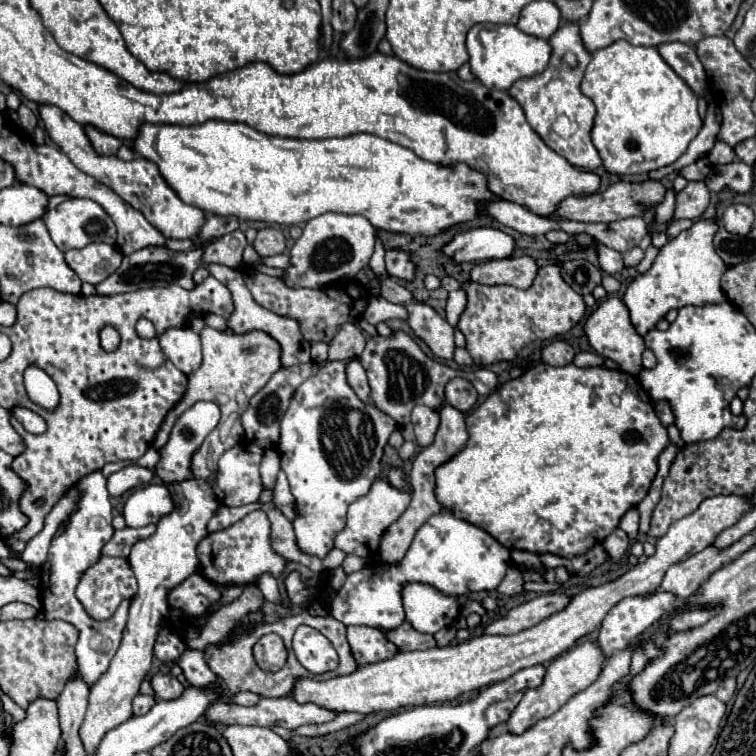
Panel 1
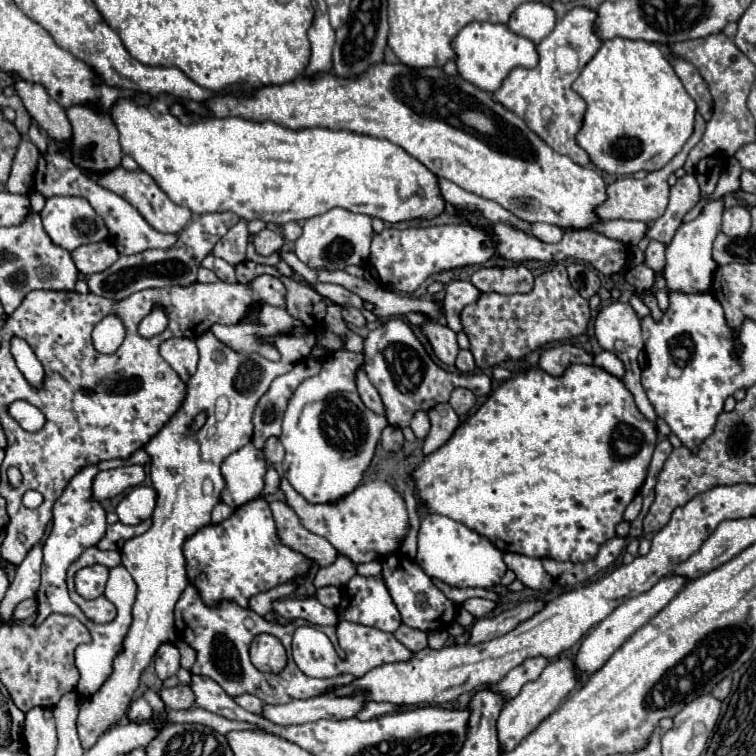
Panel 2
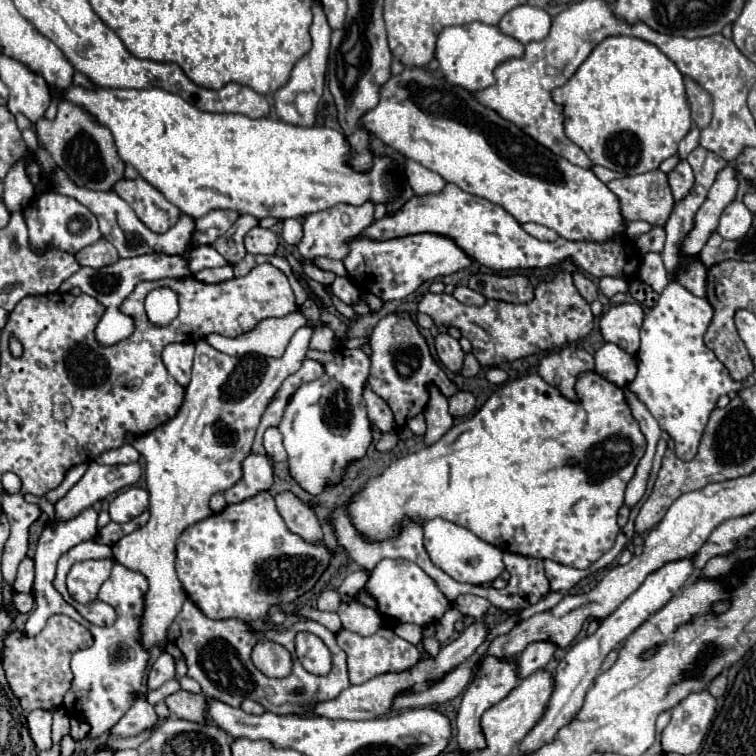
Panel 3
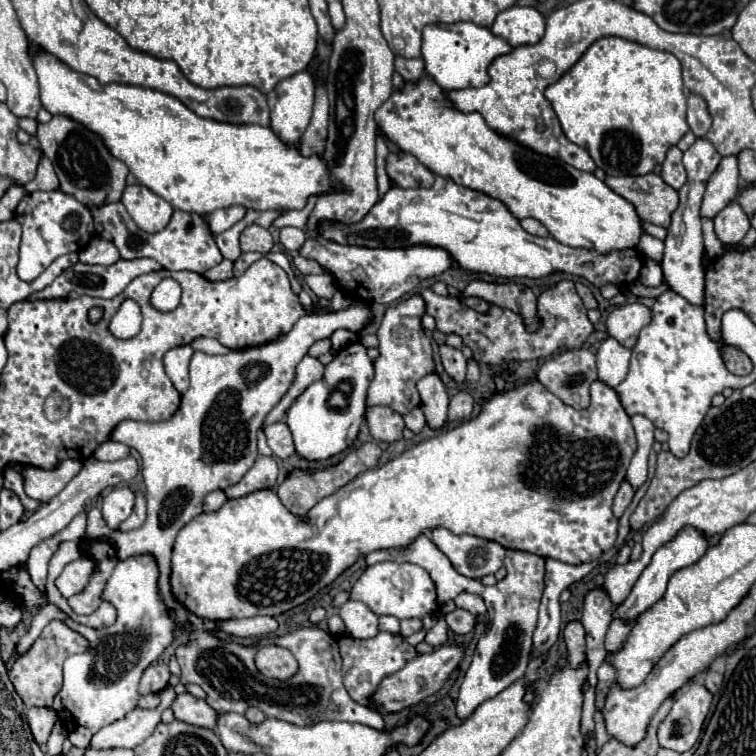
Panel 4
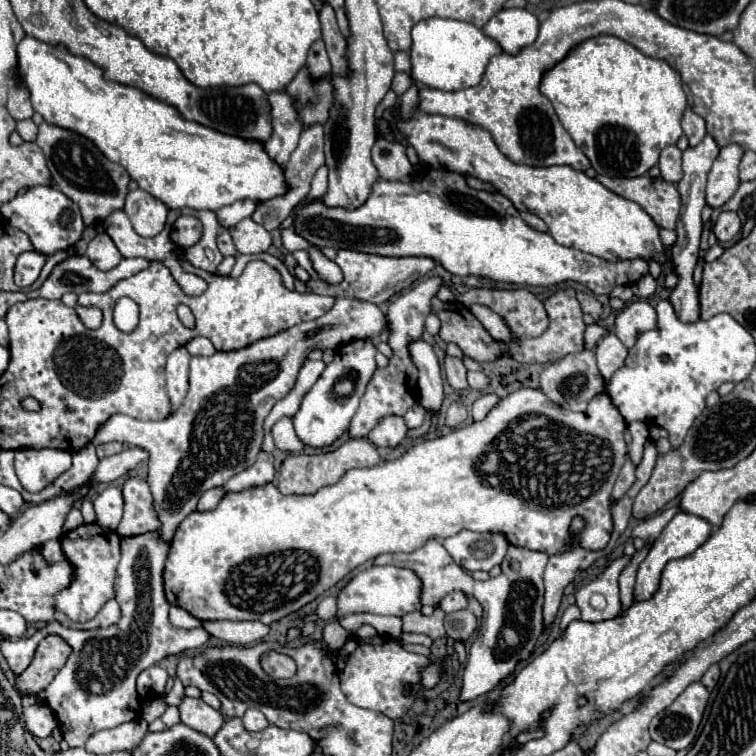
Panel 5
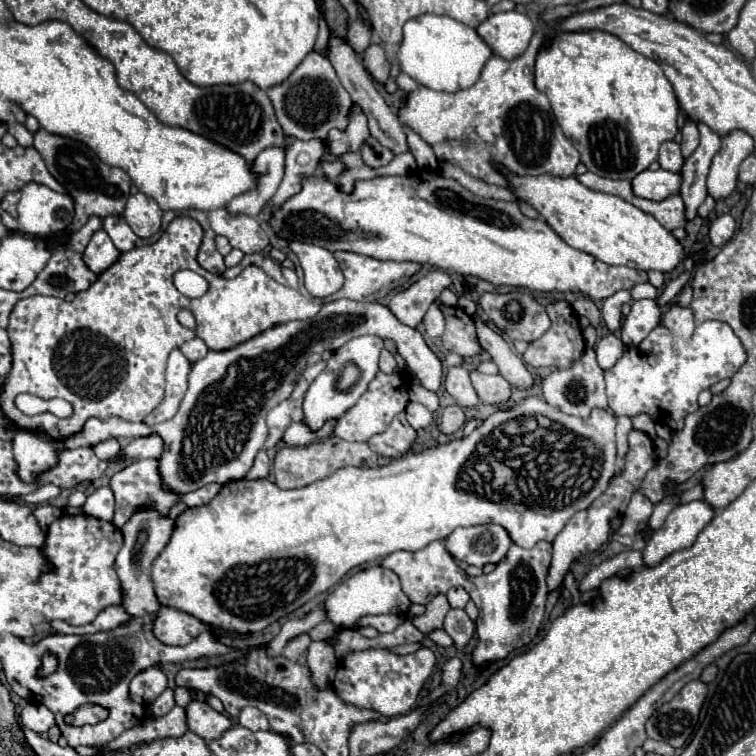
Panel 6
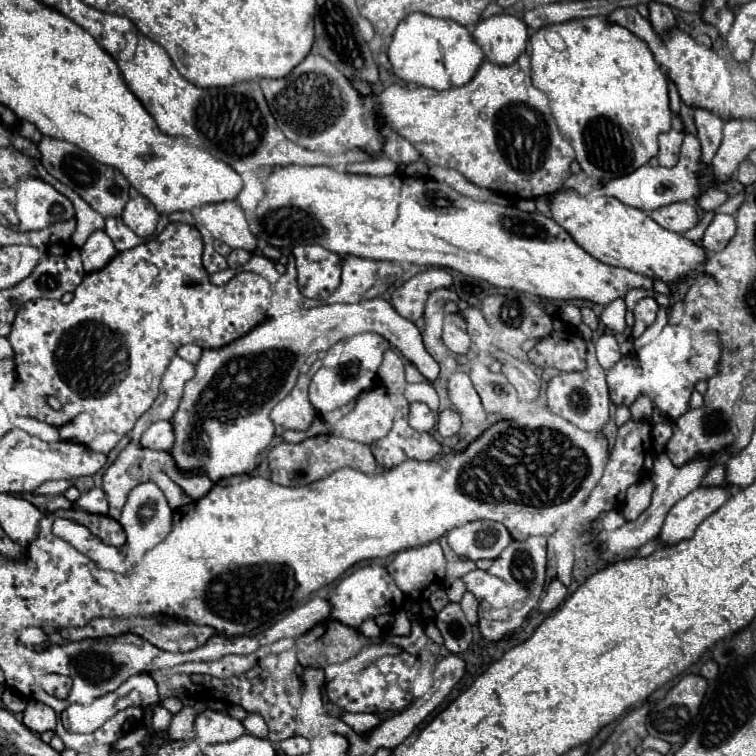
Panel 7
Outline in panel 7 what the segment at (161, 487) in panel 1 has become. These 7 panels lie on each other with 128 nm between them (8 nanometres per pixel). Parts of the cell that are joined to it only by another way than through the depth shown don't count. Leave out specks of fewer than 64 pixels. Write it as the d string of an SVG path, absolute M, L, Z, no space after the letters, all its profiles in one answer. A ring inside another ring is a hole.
M92 488L90 492L82 494L80 500L76 502L76 506L84 512L92 512L92 514L108 514L108 500L102 488Z

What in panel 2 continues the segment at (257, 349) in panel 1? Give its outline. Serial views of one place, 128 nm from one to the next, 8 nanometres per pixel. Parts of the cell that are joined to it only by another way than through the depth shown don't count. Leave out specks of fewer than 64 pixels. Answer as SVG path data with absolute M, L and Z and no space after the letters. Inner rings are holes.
M210 330L204 332L202 336L198 336L196 344L198 344L198 350L200 350L200 362L198 362L196 374L186 384L188 386L186 400L180 406L180 410L170 418L170 422L144 446L144 450L150 454L150 476L152 476L152 484L154 484L154 488L158 492L158 500L156 500L156 510L152 514L150 530L146 534L142 534L142 536L134 536L122 548L122 564L132 574L132 578L134 578L134 582L138 586L136 602L134 602L134 608L132 608L132 618L134 620L132 620L132 626L130 626L130 630L128 630L128 634L124 638L120 654L114 658L114 670L112 670L110 678L102 684L102 688L96 694L88 696L82 702L82 708L80 708L80 714L78 714L78 736L82 740L82 748L84 750L92 748L92 744L96 744L96 740L112 724L116 724L126 714L126 710L128 710L128 706L132 702L132 696L134 696L134 692L136 692L136 688L140 684L140 676L148 668L148 664L152 662L158 646L164 644L164 642L174 643L178 640L179 635L174 624L174 604L176 604L176 600L180 598L180 594L184 592L184 588L190 582L188 574L186 574L186 556L182 552L182 546L190 536L194 536L198 530L202 530L204 526L210 524L210 512L220 502L220 492L224 488L224 478L220 474L220 462L228 454L240 450L242 446L246 446L252 440L252 412L254 412L254 406L260 400L260 396L268 390L270 382L276 376L282 376L284 372L290 372L292 366L298 360L306 358L310 354L310 348L316 344L316 336L312 336L312 332L298 332L298 334L292 334L292 336L274 336L274 338L260 336L260 340L264 344L276 346L276 350L280 352L280 360L278 362L266 360L258 352L250 352L250 354L236 352L230 346L226 346L224 342L220 342ZM220 394L224 394L230 400L230 412L226 414L226 418L222 422L216 422L214 418L208 418L206 426L198 434L188 430L188 424L192 422L192 418L200 410L206 410L208 414L214 416L214 404L216 404L216 398ZM206 478L210 478L212 484L214 484L214 492L210 496L204 494L204 490L202 490Z

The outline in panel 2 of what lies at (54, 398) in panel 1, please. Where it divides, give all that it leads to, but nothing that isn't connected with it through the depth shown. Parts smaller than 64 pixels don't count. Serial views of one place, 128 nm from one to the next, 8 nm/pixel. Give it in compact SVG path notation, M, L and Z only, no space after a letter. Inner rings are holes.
M14 338L12 340L12 356L20 368L20 372L24 374L24 378L28 380L28 384L36 390L40 390L44 386L44 368L42 364L38 362L36 354L32 352L32 348L20 340L20 338Z

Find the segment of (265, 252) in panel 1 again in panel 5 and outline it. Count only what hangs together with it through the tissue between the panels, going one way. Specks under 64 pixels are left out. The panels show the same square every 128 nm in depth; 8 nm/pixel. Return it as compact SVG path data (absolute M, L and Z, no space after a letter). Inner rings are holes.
M252 216L244 218L240 224L228 228L228 230L230 230L240 254L260 254L260 252L266 252L272 244L270 232L264 226L256 224L252 220Z

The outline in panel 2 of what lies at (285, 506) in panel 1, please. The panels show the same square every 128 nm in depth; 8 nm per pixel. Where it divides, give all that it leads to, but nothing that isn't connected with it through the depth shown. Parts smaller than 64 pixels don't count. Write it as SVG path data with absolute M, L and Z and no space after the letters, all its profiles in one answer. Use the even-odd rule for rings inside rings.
M282 478L282 492L286 496L286 504L298 514L302 524L308 526L310 532L324 536L340 554L348 556L354 564L364 564L370 560L380 560L386 554L392 554L394 548L402 544L408 532L408 512L400 492L396 492L388 482L372 480L358 486L352 494L344 496L340 502L314 506L308 504L286 478Z

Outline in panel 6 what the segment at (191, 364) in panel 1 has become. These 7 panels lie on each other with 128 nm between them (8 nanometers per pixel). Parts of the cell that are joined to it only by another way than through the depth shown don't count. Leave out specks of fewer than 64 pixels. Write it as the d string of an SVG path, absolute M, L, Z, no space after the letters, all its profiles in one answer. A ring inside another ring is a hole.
M172 350L166 366L166 394L162 404L144 420L146 424L156 424L172 418L178 412L178 406L184 398L184 392L188 388L188 372L190 372L190 360L180 352Z

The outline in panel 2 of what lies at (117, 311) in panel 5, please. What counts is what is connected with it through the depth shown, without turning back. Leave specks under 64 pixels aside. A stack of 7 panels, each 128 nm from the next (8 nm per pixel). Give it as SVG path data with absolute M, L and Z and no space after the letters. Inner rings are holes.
M220 212L220 214L202 214L196 216L180 234L178 240L172 248L164 250L144 250L132 256L120 256L112 268L90 276L88 286L92 294L112 298L112 300L122 300L134 292L154 288L154 280L168 280L170 284L176 286L190 286L196 282L196 272L202 264L202 260L210 254L214 244L238 222L240 218L232 212ZM106 316L102 322L98 322L94 332L94 348L102 354L112 354L124 338L124 326L116 316ZM116 338L116 340L114 340Z

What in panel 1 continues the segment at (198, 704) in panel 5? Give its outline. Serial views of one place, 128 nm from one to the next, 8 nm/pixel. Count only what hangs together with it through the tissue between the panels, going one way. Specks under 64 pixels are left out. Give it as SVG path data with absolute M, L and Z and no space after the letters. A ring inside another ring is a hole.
M154 674L150 684L156 692L156 698L160 698L160 700L172 700L172 698L180 696L184 690L184 686L172 674Z

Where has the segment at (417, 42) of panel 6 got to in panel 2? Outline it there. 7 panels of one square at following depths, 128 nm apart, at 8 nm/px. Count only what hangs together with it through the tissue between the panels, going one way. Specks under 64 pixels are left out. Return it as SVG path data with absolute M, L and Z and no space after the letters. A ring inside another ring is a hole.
M472 22L458 32L456 40L452 42L452 48L456 52L456 64L458 64L460 76L486 92L496 92L502 86L502 80L514 68L536 68L538 66L536 44L524 36L514 34L506 24Z

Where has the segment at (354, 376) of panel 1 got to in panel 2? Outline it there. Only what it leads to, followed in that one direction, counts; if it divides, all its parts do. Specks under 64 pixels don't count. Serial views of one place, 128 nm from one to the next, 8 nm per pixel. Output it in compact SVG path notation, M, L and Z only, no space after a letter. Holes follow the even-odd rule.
M360 368L356 372L356 388L358 388L358 394L362 398L362 402L376 414L384 414L384 406L382 406L382 400L380 400L380 394L378 390L370 384L370 380L366 378L364 370Z

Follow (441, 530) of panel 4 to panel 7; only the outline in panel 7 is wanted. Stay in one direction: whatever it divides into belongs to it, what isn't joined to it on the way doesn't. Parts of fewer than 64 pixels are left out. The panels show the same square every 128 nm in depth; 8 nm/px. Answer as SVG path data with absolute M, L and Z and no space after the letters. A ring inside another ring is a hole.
M476 520L450 530L446 534L446 540L460 558L476 562L482 558L498 558L500 552L512 542L512 536L508 528L500 522Z

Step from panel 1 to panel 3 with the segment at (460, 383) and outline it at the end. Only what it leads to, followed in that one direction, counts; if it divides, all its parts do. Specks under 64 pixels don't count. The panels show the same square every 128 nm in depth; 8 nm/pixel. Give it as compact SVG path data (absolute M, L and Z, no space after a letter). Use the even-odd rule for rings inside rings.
M460 390L450 398L450 414L454 418L464 418L474 410L474 404L476 404L476 398L470 392Z

